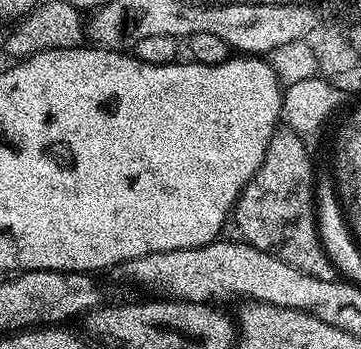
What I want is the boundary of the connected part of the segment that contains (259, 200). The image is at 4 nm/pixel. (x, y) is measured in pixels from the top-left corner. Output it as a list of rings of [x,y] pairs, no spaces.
[[[287,128],[275,130],[260,168],[238,195],[232,222],[242,233],[241,241],[252,248],[260,248],[260,252],[268,252],[268,256],[276,256],[276,260],[284,260],[284,264],[292,264],[292,268],[316,280],[336,282],[340,278],[338,269],[318,238],[318,218],[314,214],[316,169],[312,159],[296,132]]]

